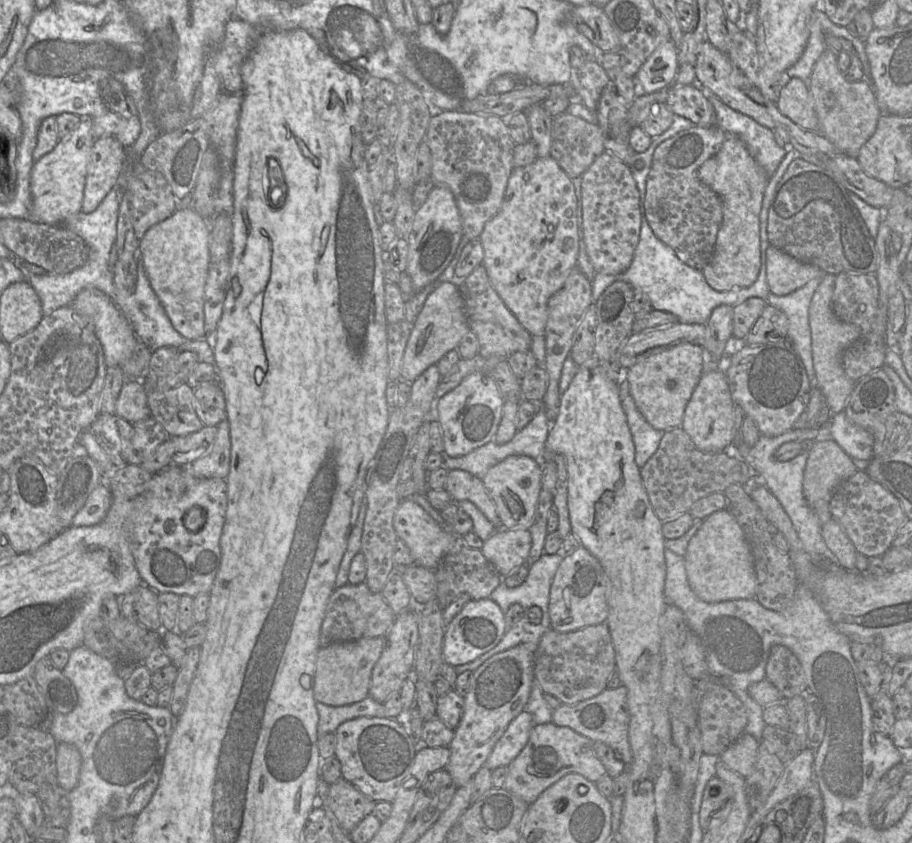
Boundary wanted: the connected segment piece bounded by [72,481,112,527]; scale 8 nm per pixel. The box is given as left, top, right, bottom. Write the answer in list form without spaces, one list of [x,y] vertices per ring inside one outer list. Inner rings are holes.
[[[102,481],[88,496],[83,507],[73,517],[72,526],[93,526],[101,523],[111,506],[112,495],[105,481]]]

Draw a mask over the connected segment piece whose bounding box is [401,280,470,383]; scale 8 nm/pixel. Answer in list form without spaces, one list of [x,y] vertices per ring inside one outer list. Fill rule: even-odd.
[[[458,281],[440,283],[427,297],[413,325],[402,359],[401,378],[410,383],[415,381],[447,352],[456,349],[468,331],[470,328]]]

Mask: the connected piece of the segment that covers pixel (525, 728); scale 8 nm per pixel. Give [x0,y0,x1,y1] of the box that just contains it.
[484,711,534,771]

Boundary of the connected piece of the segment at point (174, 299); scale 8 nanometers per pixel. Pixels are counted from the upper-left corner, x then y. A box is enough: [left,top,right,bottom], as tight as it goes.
[139,206,210,340]

